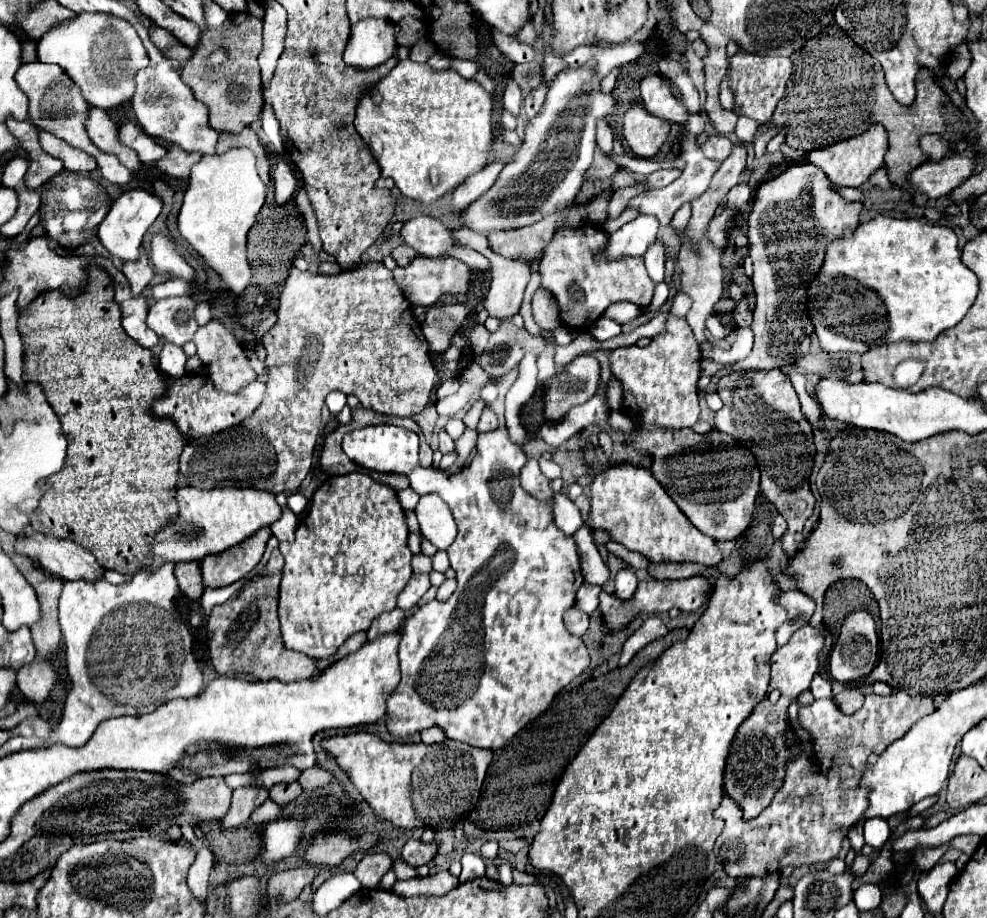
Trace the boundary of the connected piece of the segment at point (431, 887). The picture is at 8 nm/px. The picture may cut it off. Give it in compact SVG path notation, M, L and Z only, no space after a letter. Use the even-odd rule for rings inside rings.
M438 872L426 878L412 878L412 880L398 880L392 890L399 896L405 898L420 896L420 894L432 894L432 896L442 896L450 892L452 888L458 886L458 878L452 876L450 872Z

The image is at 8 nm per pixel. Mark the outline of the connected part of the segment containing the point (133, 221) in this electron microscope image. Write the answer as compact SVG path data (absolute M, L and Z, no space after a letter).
M132 188L132 190L126 190L122 192L110 206L108 214L104 216L104 220L100 222L100 228L98 228L98 238L100 242L104 244L104 248L112 254L112 256L118 256L122 258L124 262L126 260L136 260L140 256L138 248L142 244L142 238L146 234L146 230L152 226L152 222L158 218L160 214L160 208L162 208L162 200L154 194L148 194L146 190L140 190L140 188Z

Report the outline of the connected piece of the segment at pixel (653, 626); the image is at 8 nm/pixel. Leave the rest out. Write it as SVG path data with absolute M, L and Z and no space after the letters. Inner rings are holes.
M650 616L648 620L644 620L644 624L624 642L622 652L620 652L620 666L626 666L630 662L630 658L644 648L646 644L650 644L656 638L662 638L668 634L668 628L664 626L664 622L658 616Z

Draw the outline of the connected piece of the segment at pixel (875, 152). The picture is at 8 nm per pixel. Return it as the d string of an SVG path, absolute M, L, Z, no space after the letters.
M876 124L876 126L870 126L868 132L864 132L862 136L854 136L850 140L836 142L834 146L812 150L810 154L806 154L806 160L816 164L816 166L820 166L834 186L852 186L852 188L858 188L858 186L868 182L872 172L876 172L876 170L880 170L884 166L886 150L888 150L886 130L880 124Z

